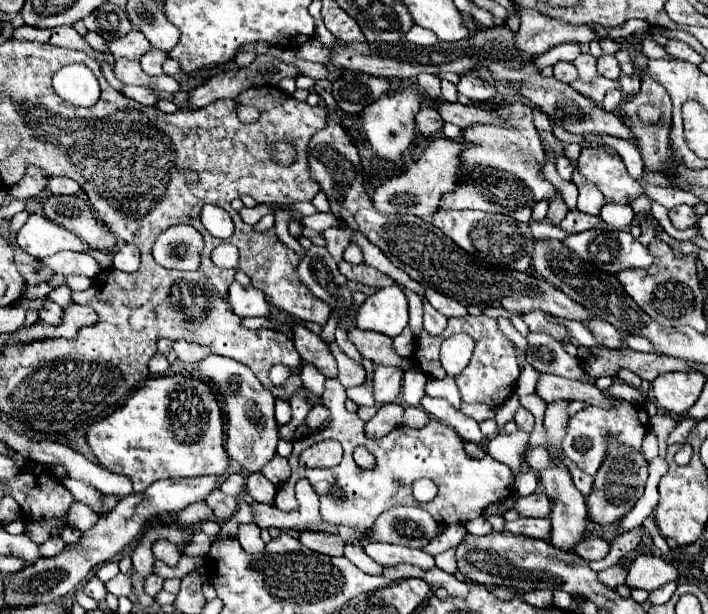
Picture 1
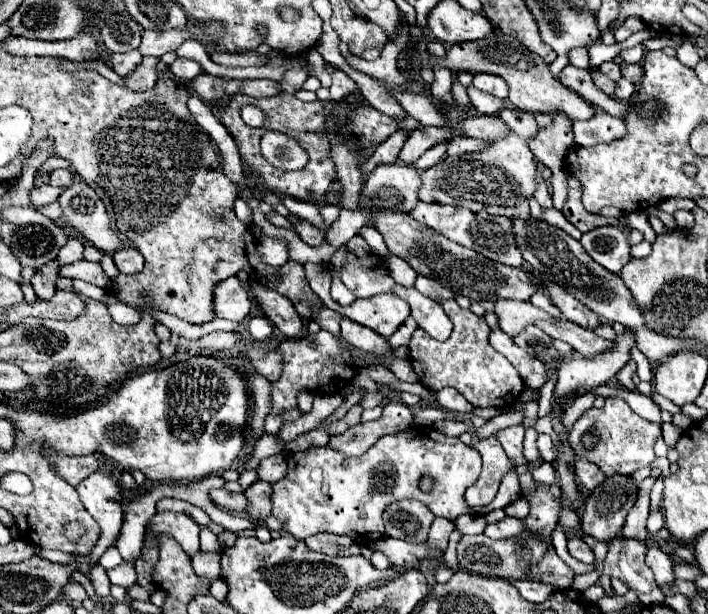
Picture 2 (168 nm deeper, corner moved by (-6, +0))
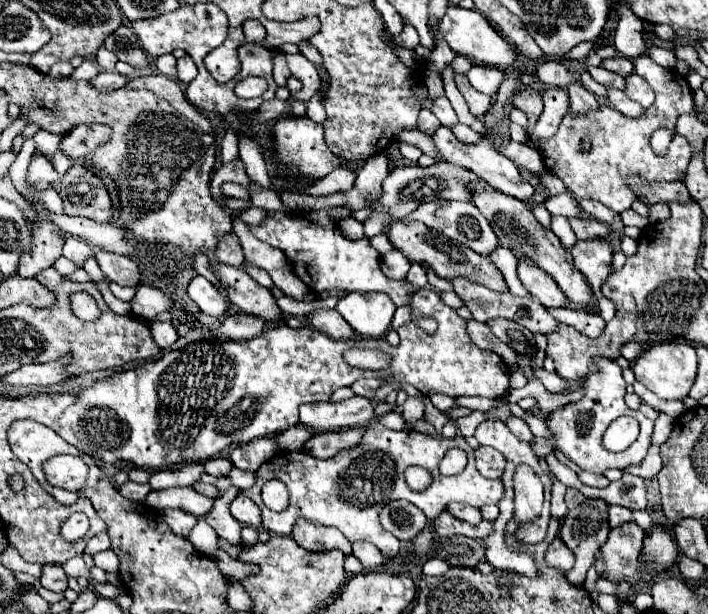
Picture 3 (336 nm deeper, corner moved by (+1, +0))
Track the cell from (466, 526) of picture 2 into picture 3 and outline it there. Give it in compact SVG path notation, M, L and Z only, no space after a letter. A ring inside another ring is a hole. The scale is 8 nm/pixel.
M450 502L448 504L448 510L458 518L458 520L466 520L470 524L480 524L482 522L482 516L480 516L480 510L470 506L470 504L462 504L462 502Z

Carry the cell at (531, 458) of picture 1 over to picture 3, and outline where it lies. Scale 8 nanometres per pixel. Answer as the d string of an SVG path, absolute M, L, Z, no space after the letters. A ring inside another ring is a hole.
M510 416L510 418L506 420L506 426L508 426L510 432L512 432L514 436L518 436L522 442L532 442L534 436L532 436L528 424L526 424L522 418L518 418L518 416Z

